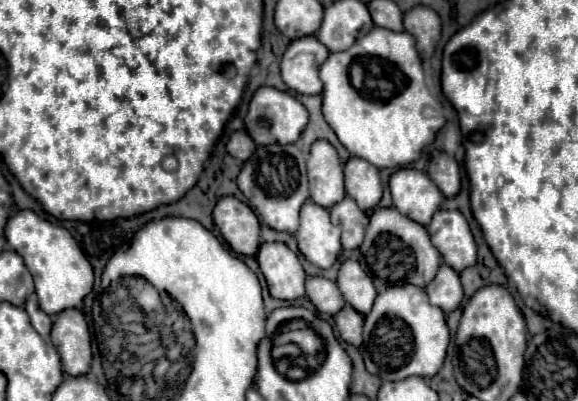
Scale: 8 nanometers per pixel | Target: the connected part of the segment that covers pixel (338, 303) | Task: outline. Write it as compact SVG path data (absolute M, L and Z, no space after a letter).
M309 276L307 282L305 282L305 288L307 288L309 300L323 314L333 316L335 312L339 312L339 308L345 306L343 294L339 292L337 284L327 280L327 278L323 278L323 276Z

